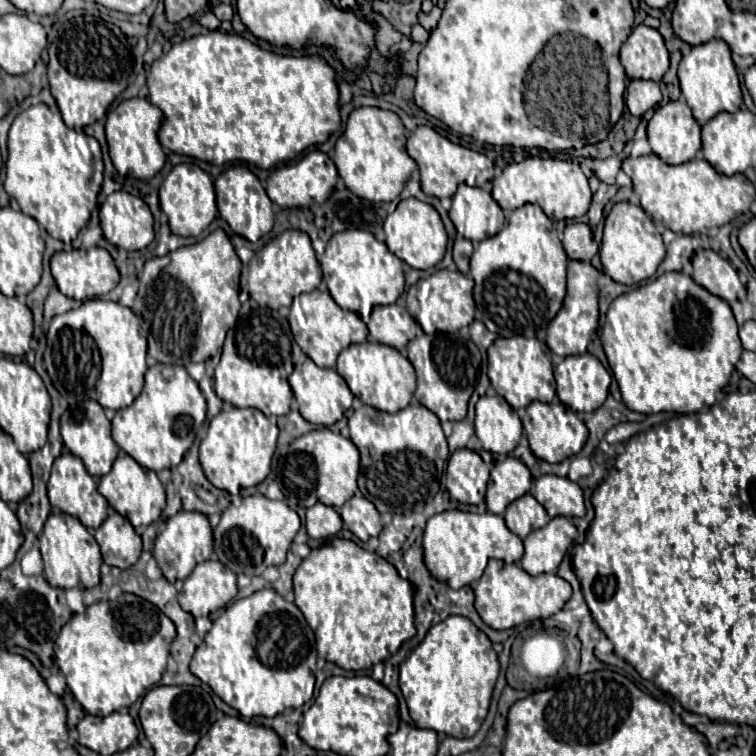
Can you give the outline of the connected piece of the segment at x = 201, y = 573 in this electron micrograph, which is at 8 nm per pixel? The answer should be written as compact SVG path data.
M218 560L200 562L178 591L180 606L194 618L224 608L236 594L236 574Z

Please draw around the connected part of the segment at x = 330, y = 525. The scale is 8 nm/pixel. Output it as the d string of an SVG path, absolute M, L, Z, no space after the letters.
M314 504L306 510L306 530L310 538L332 538L340 532L342 518L340 514L326 504Z

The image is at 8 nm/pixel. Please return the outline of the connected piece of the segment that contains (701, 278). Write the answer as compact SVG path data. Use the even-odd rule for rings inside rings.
M698 250L692 258L692 278L702 284L712 294L724 298L726 302L744 300L746 288L738 278L738 272L714 250Z

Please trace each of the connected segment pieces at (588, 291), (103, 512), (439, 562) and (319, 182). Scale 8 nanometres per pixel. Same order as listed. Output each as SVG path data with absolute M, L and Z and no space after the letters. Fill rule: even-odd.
M582 260L568 262L568 292L560 312L548 324L548 334L546 334L548 348L562 358L572 354L584 354L588 342L592 340L592 334L598 330L598 320L600 320L598 276L600 272L590 262L582 262Z
M62 454L54 460L52 474L48 480L48 498L52 506L60 508L62 512L68 512L70 516L76 516L86 528L98 528L108 516L108 502L96 490L96 482L84 468L84 462L72 454Z
M446 510L434 514L424 532L424 562L432 576L444 580L452 588L462 588L480 580L488 558L500 558L504 562L516 562L524 554L522 540L508 530L506 522L498 514L470 514L460 510Z
M312 150L304 158L300 158L298 162L276 168L266 182L266 192L268 192L272 202L276 202L284 209L309 207L326 202L334 184L336 184L336 166L332 164L332 160L324 152Z

